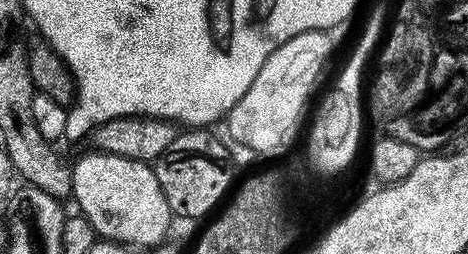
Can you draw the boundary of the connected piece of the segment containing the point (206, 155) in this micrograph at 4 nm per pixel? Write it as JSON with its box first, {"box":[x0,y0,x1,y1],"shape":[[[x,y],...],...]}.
{"box":[153,127,236,218],"shape":[[[194,127],[179,132],[169,151],[153,162],[156,179],[160,179],[160,187],[177,216],[179,213],[182,217],[205,218],[213,214],[231,192],[236,176],[234,177],[234,165],[230,162],[230,153],[226,150],[227,142],[223,141],[213,137],[205,128]]]}

